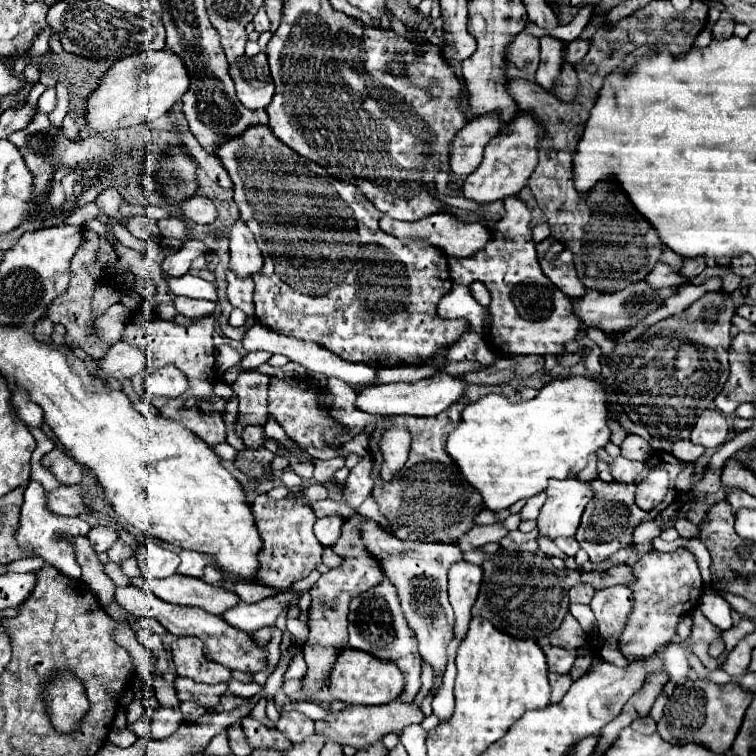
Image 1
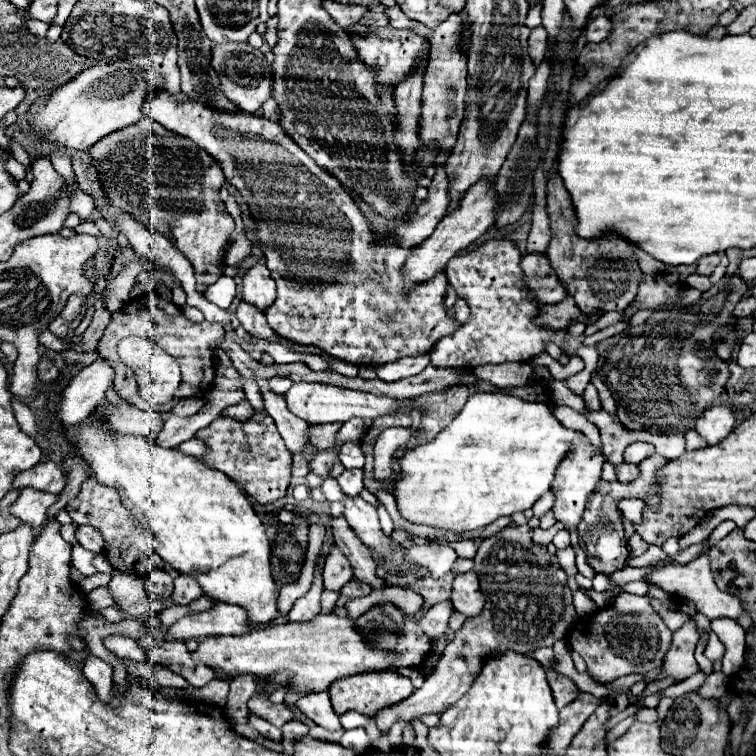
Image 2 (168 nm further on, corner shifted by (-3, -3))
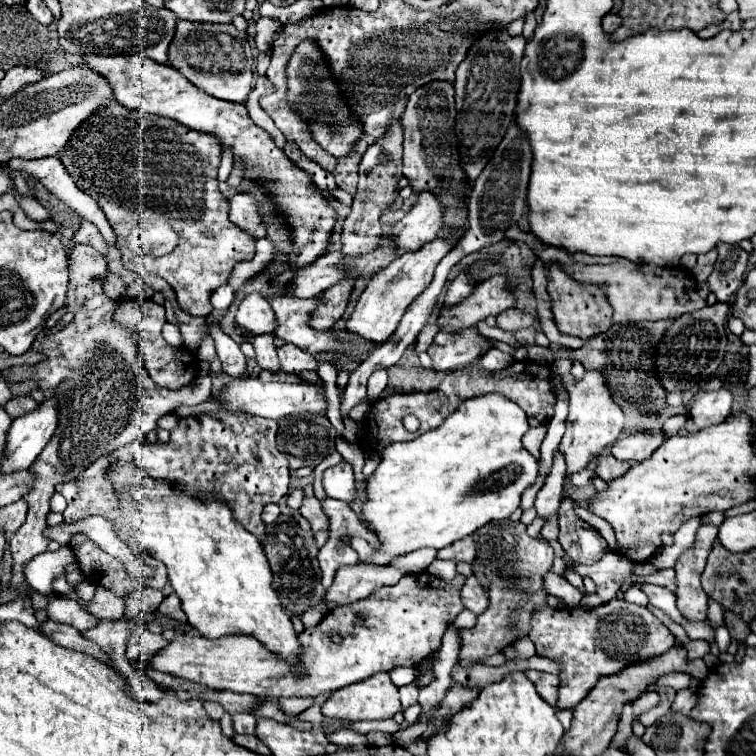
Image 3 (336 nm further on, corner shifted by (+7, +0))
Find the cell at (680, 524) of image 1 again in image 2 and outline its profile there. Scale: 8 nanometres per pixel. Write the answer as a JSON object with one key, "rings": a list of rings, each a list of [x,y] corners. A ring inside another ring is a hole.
{"rings":[[[700,554],[696,556],[692,562],[688,564],[682,564],[682,566],[664,566],[660,570],[654,570],[650,576],[646,576],[648,582],[652,584],[658,584],[660,588],[664,588],[666,592],[670,594],[678,594],[678,596],[684,596],[684,598],[690,598],[694,604],[696,604],[696,610],[706,614],[710,620],[714,618],[720,618],[720,616],[728,616],[728,618],[740,618],[744,612],[744,606],[740,604],[740,598],[728,594],[728,592],[722,592],[716,588],[714,580],[712,580],[712,570],[710,570],[710,564],[708,564],[708,554]]]}

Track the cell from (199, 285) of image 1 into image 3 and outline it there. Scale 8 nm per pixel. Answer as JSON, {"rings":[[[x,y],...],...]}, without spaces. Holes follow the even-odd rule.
{"rings":[[[222,285],[212,293],[212,307],[214,309],[228,309],[232,301],[234,301],[234,291],[230,289],[230,285]]]}

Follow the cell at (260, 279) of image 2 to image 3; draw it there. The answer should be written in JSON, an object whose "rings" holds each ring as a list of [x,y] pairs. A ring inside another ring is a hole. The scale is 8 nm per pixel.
{"rings":[[[252,293],[240,301],[234,321],[252,335],[274,335],[274,311],[270,309],[266,297],[260,293]]]}

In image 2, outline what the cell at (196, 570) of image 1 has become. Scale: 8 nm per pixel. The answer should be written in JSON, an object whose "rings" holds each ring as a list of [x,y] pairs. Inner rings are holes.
{"rings":[[[178,574],[174,580],[174,594],[172,596],[178,604],[188,604],[194,598],[202,596],[200,584],[196,584],[196,576],[180,576]]]}

